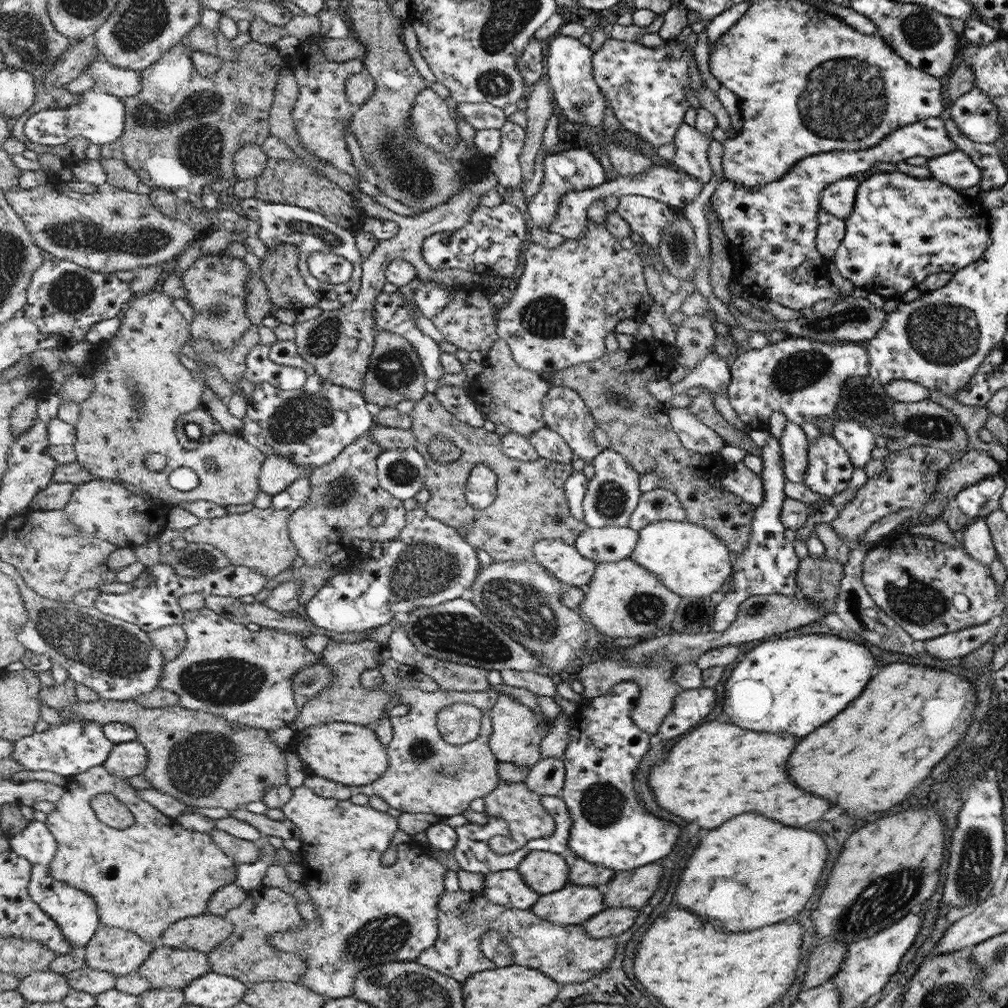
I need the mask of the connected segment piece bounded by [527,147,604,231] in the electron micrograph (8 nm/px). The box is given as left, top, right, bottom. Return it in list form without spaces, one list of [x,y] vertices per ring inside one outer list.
[[[590,147],[574,148],[557,154],[548,155],[544,160],[544,177],[538,193],[528,203],[528,214],[532,222],[546,231],[547,226],[555,219],[557,208],[564,193],[592,189],[604,182],[604,168],[590,152]]]

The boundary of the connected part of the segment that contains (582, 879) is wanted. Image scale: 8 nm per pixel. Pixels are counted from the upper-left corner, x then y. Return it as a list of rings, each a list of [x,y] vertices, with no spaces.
[[[567,852],[565,861],[569,865],[569,884],[576,886],[605,887],[616,874],[615,870],[604,868],[599,864],[586,862],[573,852]]]

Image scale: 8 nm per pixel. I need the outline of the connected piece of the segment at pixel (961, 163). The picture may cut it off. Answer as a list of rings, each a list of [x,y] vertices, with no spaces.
[[[960,150],[930,158],[925,166],[930,169],[931,178],[954,187],[954,190],[972,188],[980,185],[982,180],[981,168]]]

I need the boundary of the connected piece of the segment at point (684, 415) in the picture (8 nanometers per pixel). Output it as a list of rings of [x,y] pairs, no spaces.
[[[672,406],[669,409],[669,421],[673,431],[681,439],[682,446],[692,452],[704,455],[718,454],[725,446],[725,440],[696,419],[696,415],[691,413],[688,407]]]

